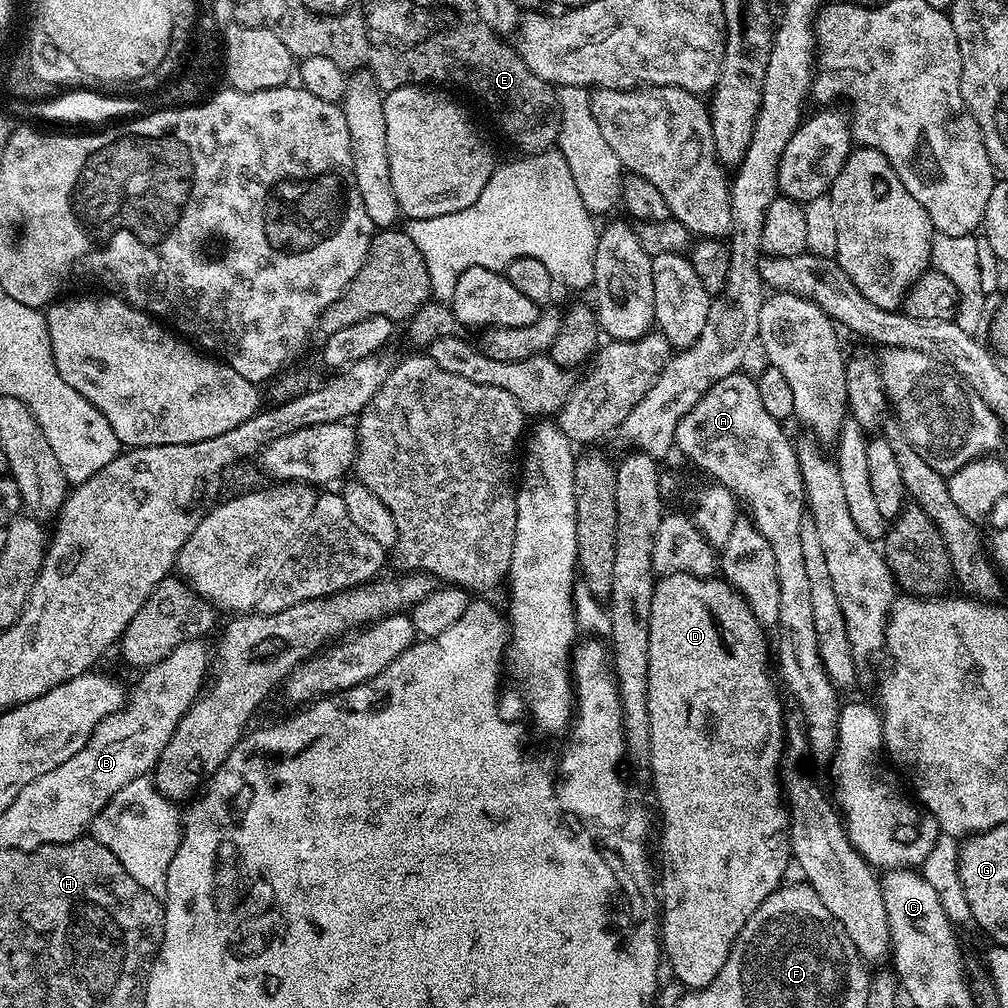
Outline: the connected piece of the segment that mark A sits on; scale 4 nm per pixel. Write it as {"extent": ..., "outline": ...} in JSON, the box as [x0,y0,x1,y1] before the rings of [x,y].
{"extent":[675,371,842,766],"outline":[[[743,371],[722,378],[722,382],[712,384],[710,390],[678,422],[675,451],[681,452],[692,464],[697,464],[704,472],[712,475],[715,483],[729,488],[741,501],[748,503],[747,515],[756,529],[770,542],[778,566],[778,622],[774,625],[774,660],[780,663],[779,679],[792,691],[796,699],[798,714],[804,721],[804,731],[808,734],[808,750],[811,759],[816,759],[824,766],[831,765],[836,752],[838,724],[842,700],[839,700],[836,685],[830,682],[822,666],[822,654],[818,650],[818,634],[814,630],[814,609],[810,603],[810,577],[806,574],[804,555],[802,555],[802,518],[806,515],[806,497],[800,463],[796,457],[796,445],[784,433],[785,425],[770,416],[762,406],[759,386],[751,376],[744,376]]]}

